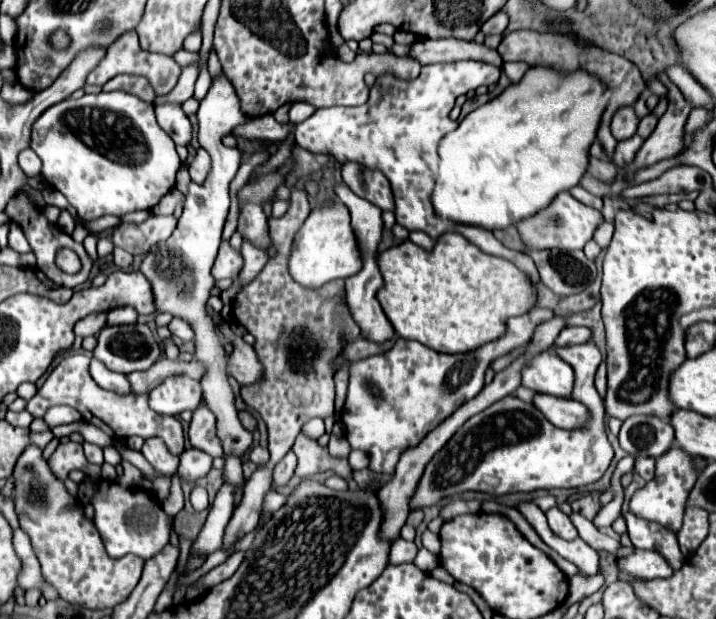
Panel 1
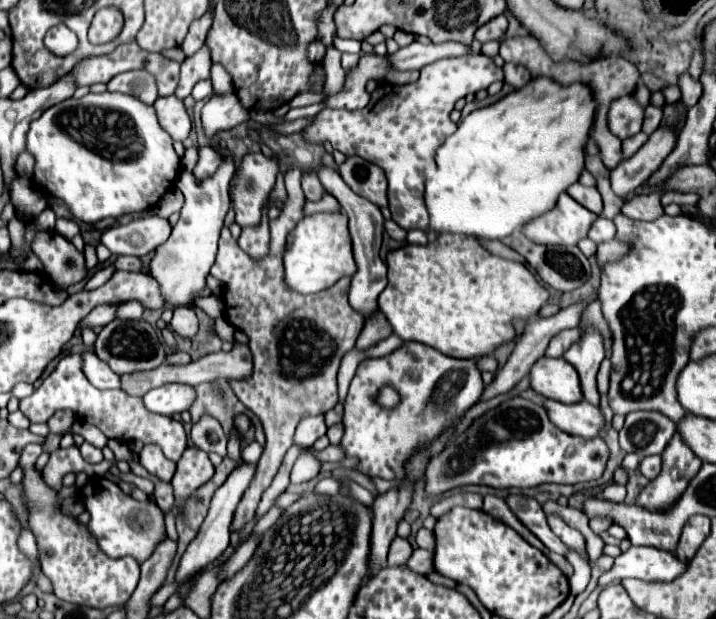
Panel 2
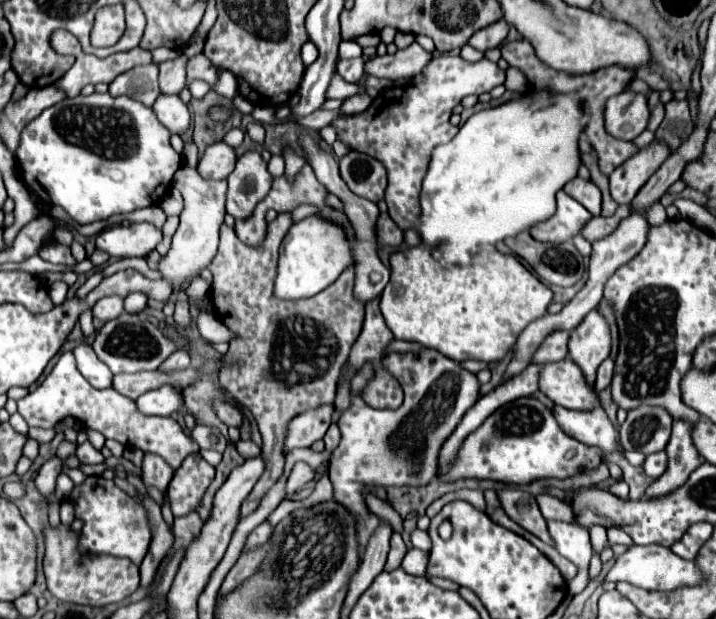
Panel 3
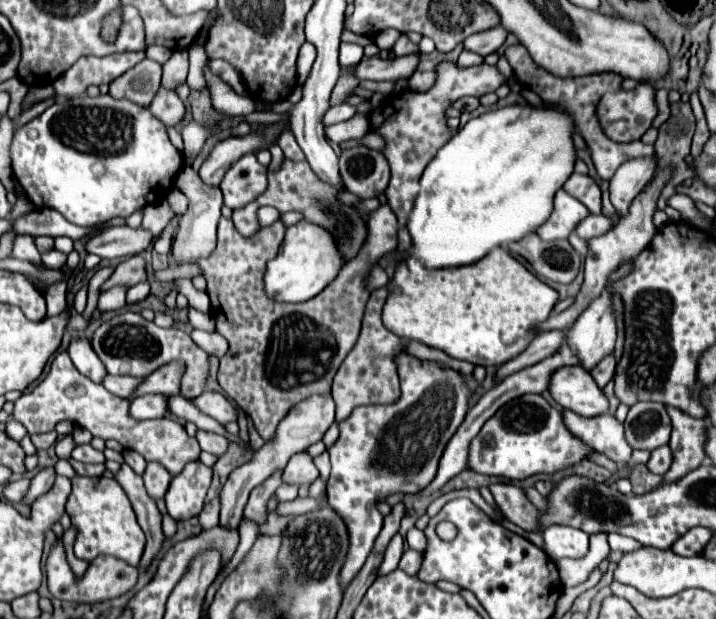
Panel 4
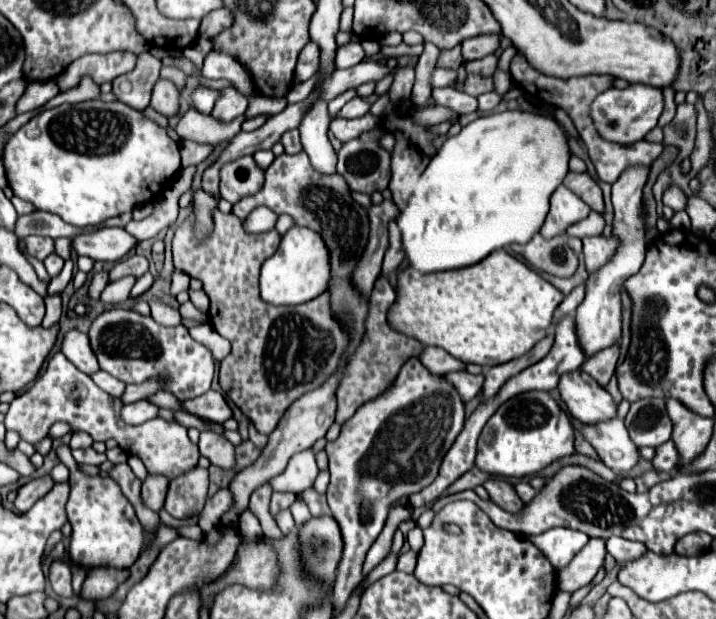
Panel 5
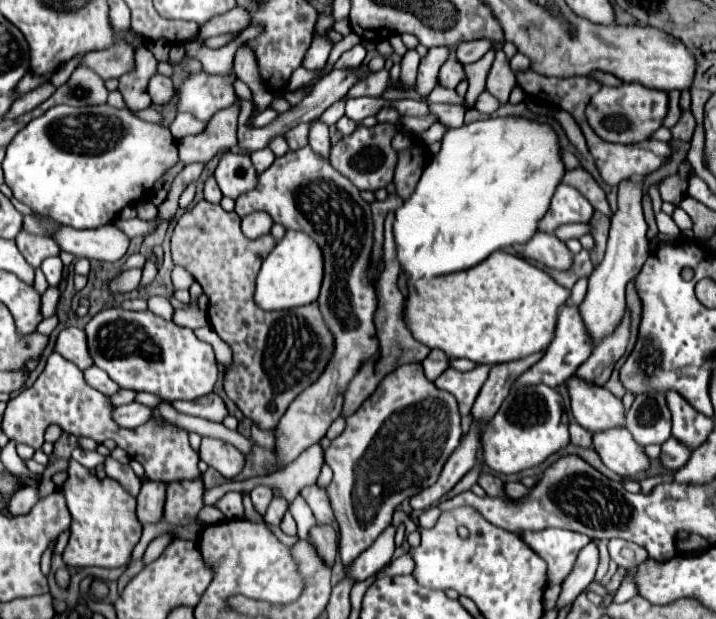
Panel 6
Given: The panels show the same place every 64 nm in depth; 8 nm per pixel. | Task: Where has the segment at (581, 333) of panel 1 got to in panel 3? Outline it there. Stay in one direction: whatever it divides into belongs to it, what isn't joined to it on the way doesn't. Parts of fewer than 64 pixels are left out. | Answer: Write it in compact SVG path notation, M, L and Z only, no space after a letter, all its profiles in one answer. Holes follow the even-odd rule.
M566 330L552 332L552 334L542 342L542 346L536 350L536 354L534 354L534 364L558 362L558 360L566 358L566 354L568 354L568 336L570 336L570 332L566 332Z

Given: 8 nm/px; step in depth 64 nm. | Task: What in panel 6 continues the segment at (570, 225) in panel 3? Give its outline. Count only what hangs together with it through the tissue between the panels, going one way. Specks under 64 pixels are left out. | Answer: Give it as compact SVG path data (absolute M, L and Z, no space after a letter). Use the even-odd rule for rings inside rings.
M560 184L552 196L550 210L540 220L540 232L552 234L562 224L588 222L594 214L592 204L572 186Z

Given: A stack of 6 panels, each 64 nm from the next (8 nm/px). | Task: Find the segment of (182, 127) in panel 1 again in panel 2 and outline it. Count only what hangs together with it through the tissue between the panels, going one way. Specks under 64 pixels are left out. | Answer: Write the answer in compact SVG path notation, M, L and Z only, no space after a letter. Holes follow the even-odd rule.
M166 96L166 98L158 98L154 102L154 110L158 116L160 126L178 142L184 142L190 134L192 128L192 120L182 104L182 100L178 100L176 96Z

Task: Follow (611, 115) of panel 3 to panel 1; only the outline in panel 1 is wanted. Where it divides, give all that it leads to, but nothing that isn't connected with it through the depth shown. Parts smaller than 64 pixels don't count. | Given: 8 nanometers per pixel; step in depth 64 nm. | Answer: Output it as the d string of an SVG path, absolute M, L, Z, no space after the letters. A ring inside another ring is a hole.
M620 108L612 120L612 136L620 142L630 138L638 128L638 116L634 114L634 108Z

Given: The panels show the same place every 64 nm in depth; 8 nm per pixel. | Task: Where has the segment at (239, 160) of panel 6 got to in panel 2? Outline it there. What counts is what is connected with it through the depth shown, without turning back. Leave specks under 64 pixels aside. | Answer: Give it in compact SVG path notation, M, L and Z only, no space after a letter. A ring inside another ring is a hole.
M262 152L244 156L242 164L236 170L232 186L236 222L242 228L254 228L260 224L262 208L270 190L274 188L278 170L278 156L264 156Z

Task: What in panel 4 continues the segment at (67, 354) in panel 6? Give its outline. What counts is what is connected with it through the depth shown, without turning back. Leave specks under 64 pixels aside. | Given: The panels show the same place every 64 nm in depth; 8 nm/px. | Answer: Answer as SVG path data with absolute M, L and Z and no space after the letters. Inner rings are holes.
M74 338L68 346L68 354L70 354L74 366L84 376L88 376L92 382L100 384L100 380L104 380L104 376L108 374L108 372L104 372L104 364L100 364L100 358L96 356L96 352L92 350L92 346L86 338Z

